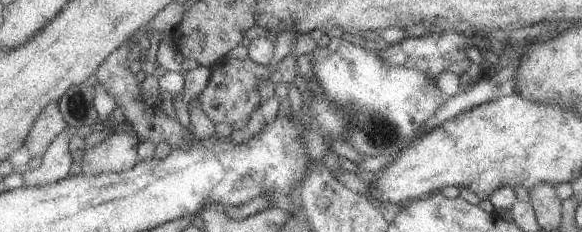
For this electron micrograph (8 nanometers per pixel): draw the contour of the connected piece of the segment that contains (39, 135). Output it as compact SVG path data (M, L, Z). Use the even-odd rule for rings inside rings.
M53 102L38 119L33 133L29 136L27 146L32 157L42 157L46 154L68 125L60 103Z

